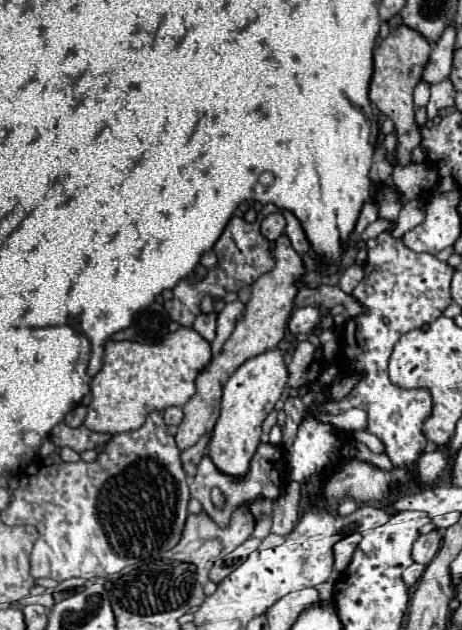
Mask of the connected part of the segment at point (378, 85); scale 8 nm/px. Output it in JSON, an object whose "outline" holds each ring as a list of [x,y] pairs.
{"outline":[[[399,26],[395,28],[377,48],[375,48],[375,72],[369,88],[371,102],[387,114],[395,122],[399,146],[397,158],[399,164],[411,164],[411,152],[421,144],[421,126],[415,122],[415,106],[413,106],[413,88],[419,82],[419,76],[429,60],[431,44],[419,36],[419,32]]]}

